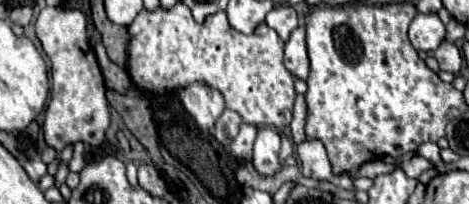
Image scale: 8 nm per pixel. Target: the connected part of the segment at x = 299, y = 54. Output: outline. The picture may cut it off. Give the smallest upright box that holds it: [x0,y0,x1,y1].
[284,26,310,80]

